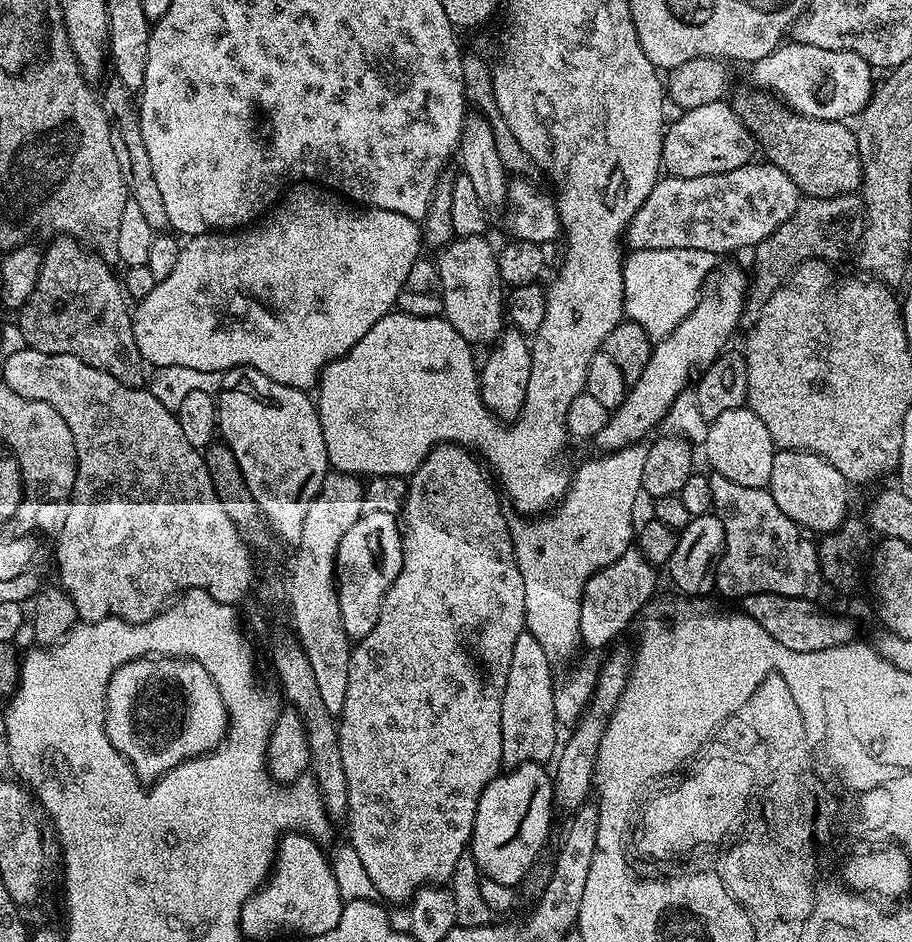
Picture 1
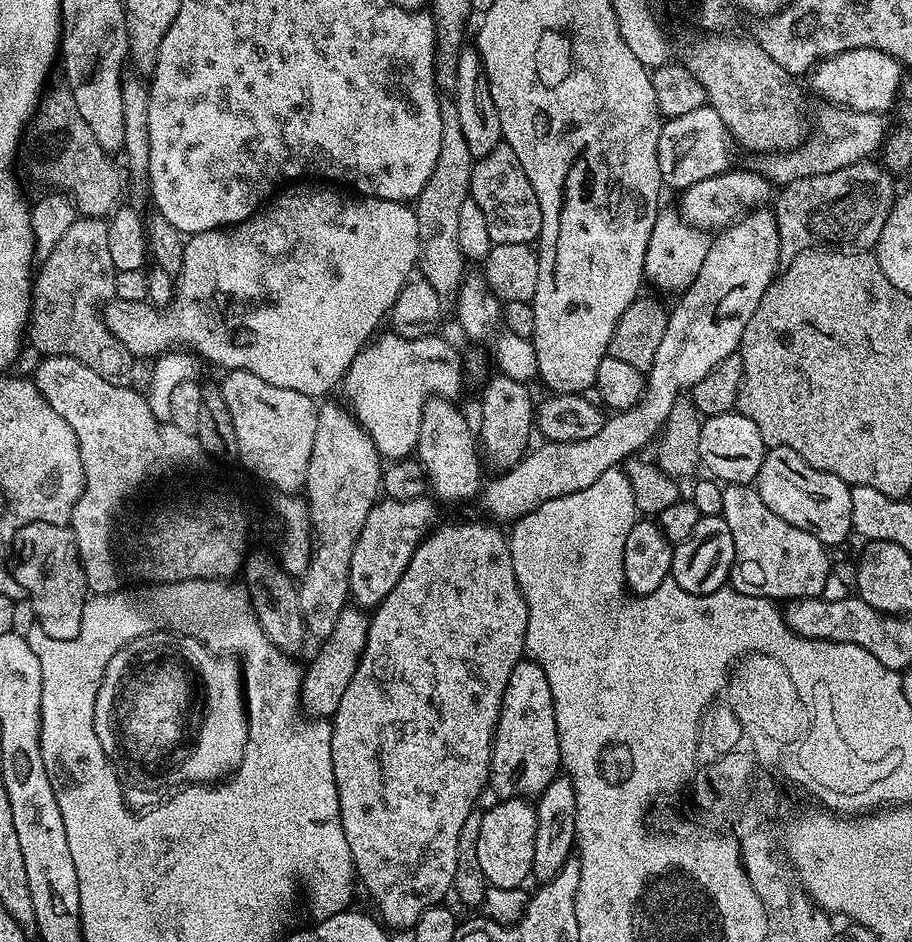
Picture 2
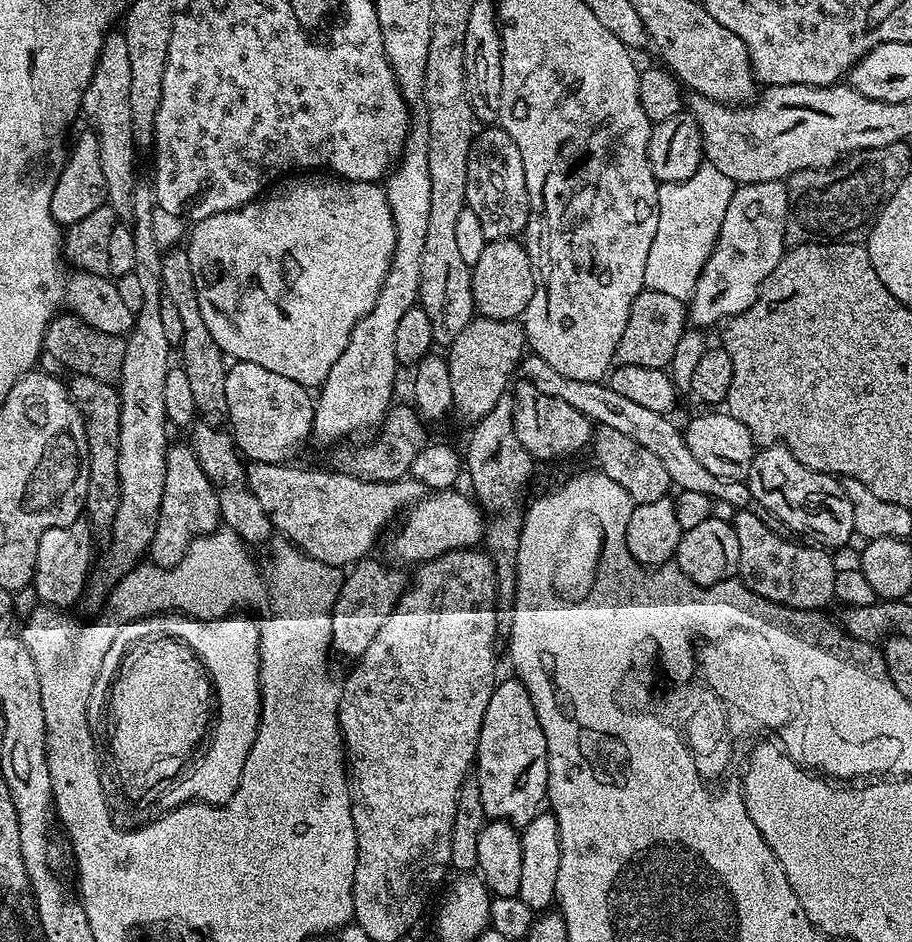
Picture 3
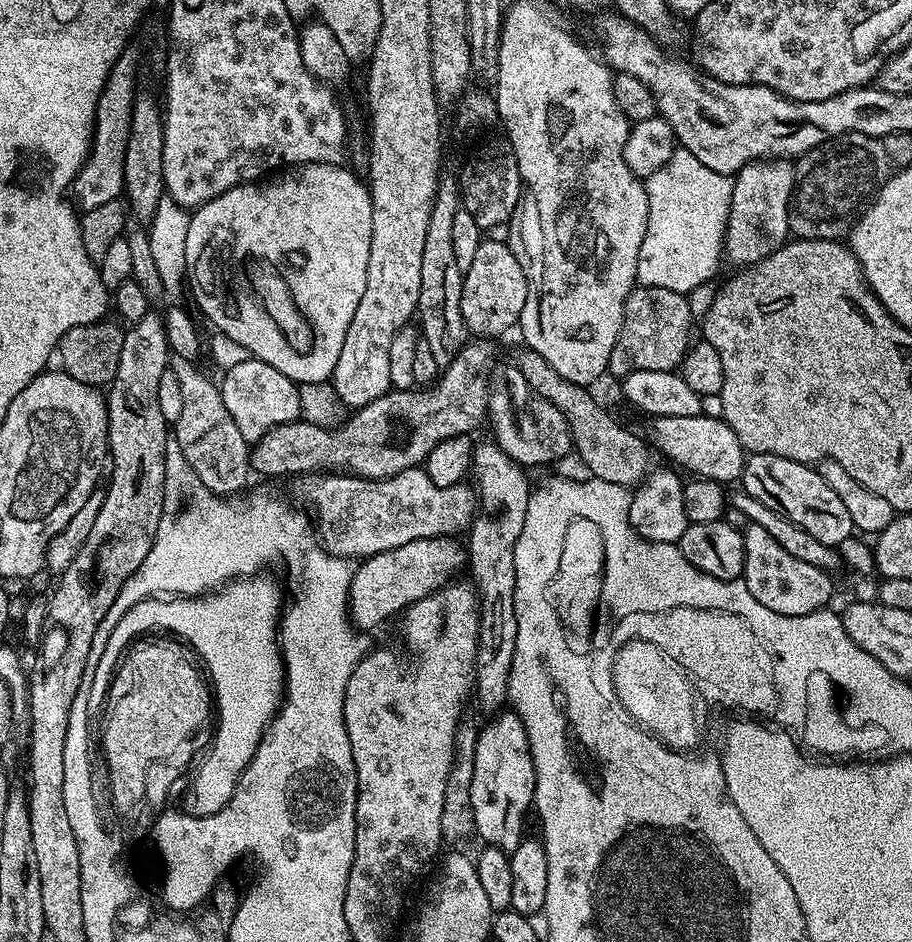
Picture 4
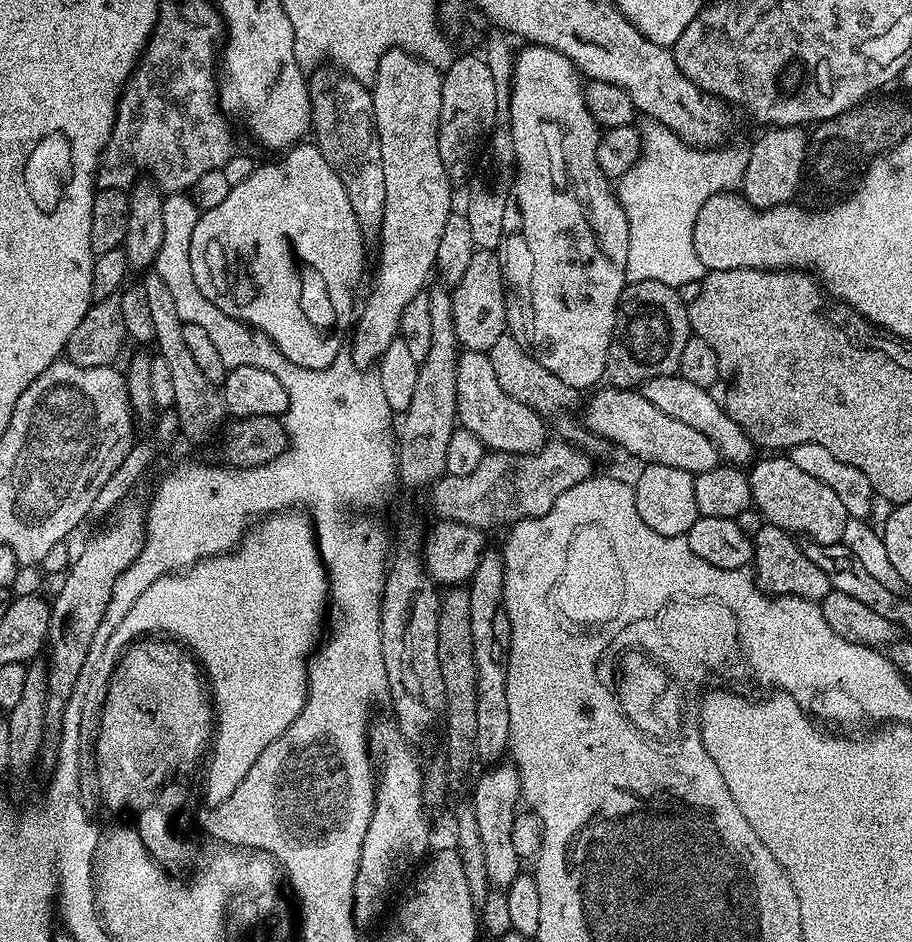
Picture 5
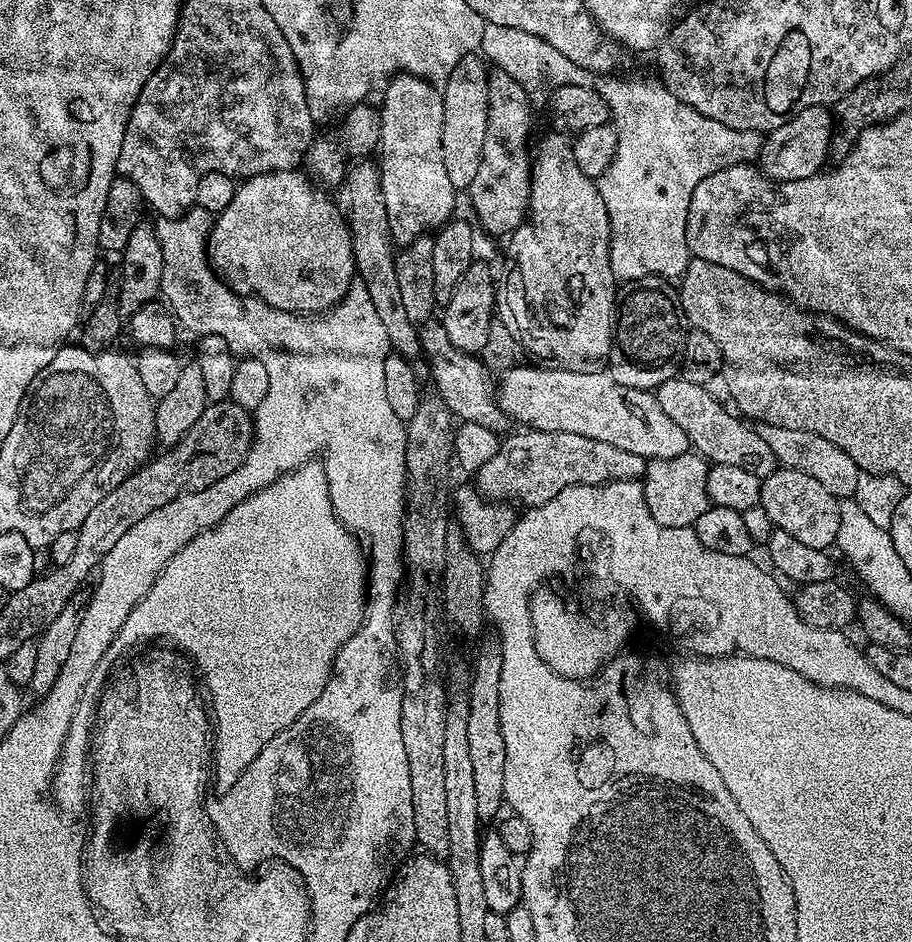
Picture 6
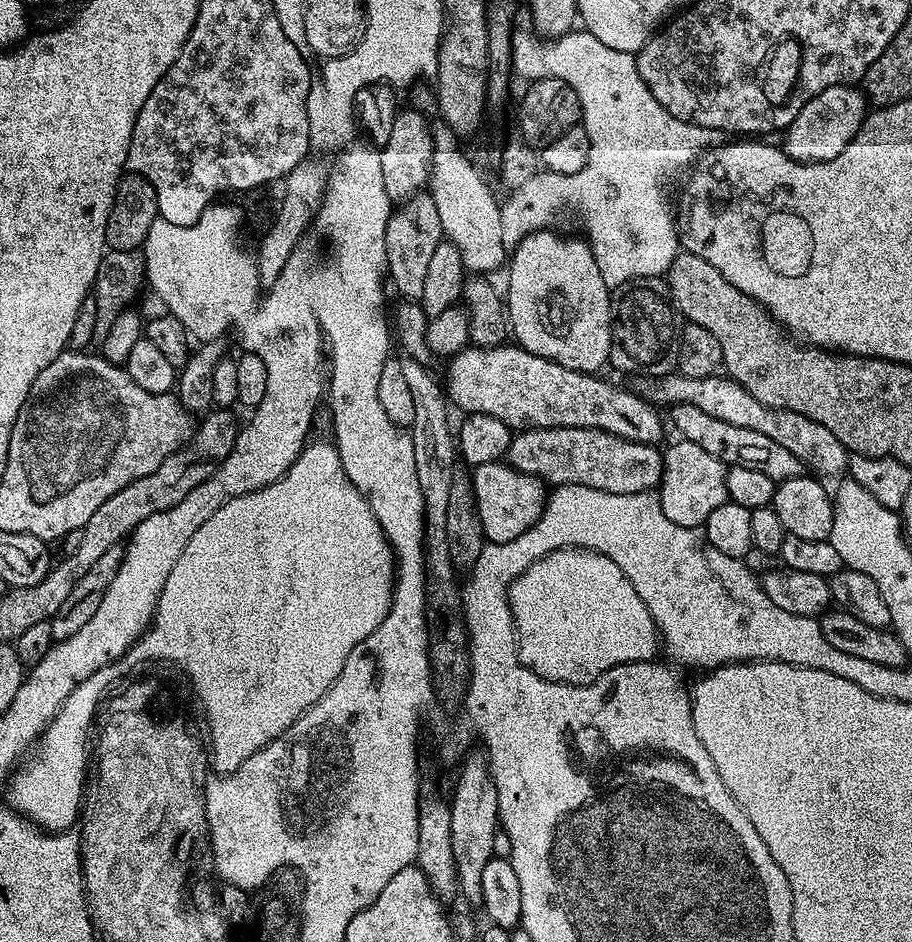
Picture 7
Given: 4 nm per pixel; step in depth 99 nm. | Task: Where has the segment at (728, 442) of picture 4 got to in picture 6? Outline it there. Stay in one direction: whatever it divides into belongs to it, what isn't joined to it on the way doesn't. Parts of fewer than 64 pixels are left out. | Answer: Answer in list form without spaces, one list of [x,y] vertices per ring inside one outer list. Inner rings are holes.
[[[555,366],[524,367],[508,369],[494,388],[496,404],[509,421],[517,420],[517,425],[528,430],[582,434],[582,438],[595,438],[638,454],[646,462],[678,458],[689,451],[685,432],[662,411],[651,391],[622,386],[604,370],[571,372]]]

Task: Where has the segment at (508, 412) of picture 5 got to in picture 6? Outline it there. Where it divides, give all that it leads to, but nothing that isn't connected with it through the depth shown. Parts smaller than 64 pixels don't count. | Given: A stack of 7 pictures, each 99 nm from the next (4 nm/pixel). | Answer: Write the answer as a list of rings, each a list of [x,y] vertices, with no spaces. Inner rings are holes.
[[[439,319],[427,320],[425,324],[419,325],[418,329],[420,351],[423,359],[428,359],[428,368],[432,371],[433,382],[436,383],[435,395],[438,399],[447,406],[457,421],[478,422],[478,426],[486,426],[497,434],[503,433],[503,428],[509,427],[510,421],[496,404],[494,380],[491,380],[493,377],[489,369],[485,368],[484,361],[475,355],[465,355],[455,349]]]

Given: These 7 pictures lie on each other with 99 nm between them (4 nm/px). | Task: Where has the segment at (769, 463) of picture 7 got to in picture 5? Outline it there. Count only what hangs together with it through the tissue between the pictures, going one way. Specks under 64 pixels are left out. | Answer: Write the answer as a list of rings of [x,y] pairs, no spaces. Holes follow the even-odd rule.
[[[677,374],[650,378],[640,385],[638,391],[646,398],[646,402],[650,402],[650,406],[662,410],[662,414],[670,414],[670,418],[678,418],[678,422],[698,430],[698,434],[706,434],[706,438],[710,438],[710,442],[716,447],[717,457],[721,461],[732,466],[748,466],[753,463],[752,440],[736,425],[734,418],[730,418],[723,403],[717,397],[716,400],[712,397],[713,393],[709,389],[694,386],[694,382],[686,382],[686,378]]]

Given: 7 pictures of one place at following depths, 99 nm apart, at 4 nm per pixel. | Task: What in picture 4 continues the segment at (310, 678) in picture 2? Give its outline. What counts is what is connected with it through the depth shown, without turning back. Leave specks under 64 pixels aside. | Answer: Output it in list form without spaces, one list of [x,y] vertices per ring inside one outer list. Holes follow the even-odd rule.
[[[450,536],[422,538],[406,542],[394,550],[365,556],[356,564],[356,573],[350,582],[348,614],[357,629],[376,628],[391,616],[399,617],[415,600],[426,598],[439,588],[453,583],[456,571],[466,564],[466,548],[459,539]]]

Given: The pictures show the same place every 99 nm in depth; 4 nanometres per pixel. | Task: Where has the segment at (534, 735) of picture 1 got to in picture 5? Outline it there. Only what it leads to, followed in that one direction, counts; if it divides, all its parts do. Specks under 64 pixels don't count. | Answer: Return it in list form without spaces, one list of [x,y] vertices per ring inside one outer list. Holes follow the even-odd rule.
[[[496,762],[489,772],[484,772],[476,780],[470,803],[474,818],[478,818],[478,838],[482,838],[482,854],[486,858],[486,874],[489,885],[496,890],[507,890],[510,882],[522,874],[520,852],[512,831],[516,828],[516,803],[521,803],[520,775],[511,762]]]

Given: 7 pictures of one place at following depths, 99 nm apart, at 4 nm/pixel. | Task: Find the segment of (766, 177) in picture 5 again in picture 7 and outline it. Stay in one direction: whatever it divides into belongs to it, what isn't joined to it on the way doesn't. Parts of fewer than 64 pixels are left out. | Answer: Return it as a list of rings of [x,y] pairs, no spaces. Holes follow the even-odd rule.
[[[851,84],[830,86],[814,94],[814,98],[810,98],[810,102],[806,102],[802,110],[798,110],[798,118],[794,118],[794,122],[790,122],[790,126],[783,129],[784,153],[791,160],[797,160],[803,164],[817,164],[826,162],[830,158],[838,158],[838,154],[842,154],[842,150],[850,146],[850,142],[864,124],[866,115],[864,104],[866,105],[866,97],[863,91]]]

